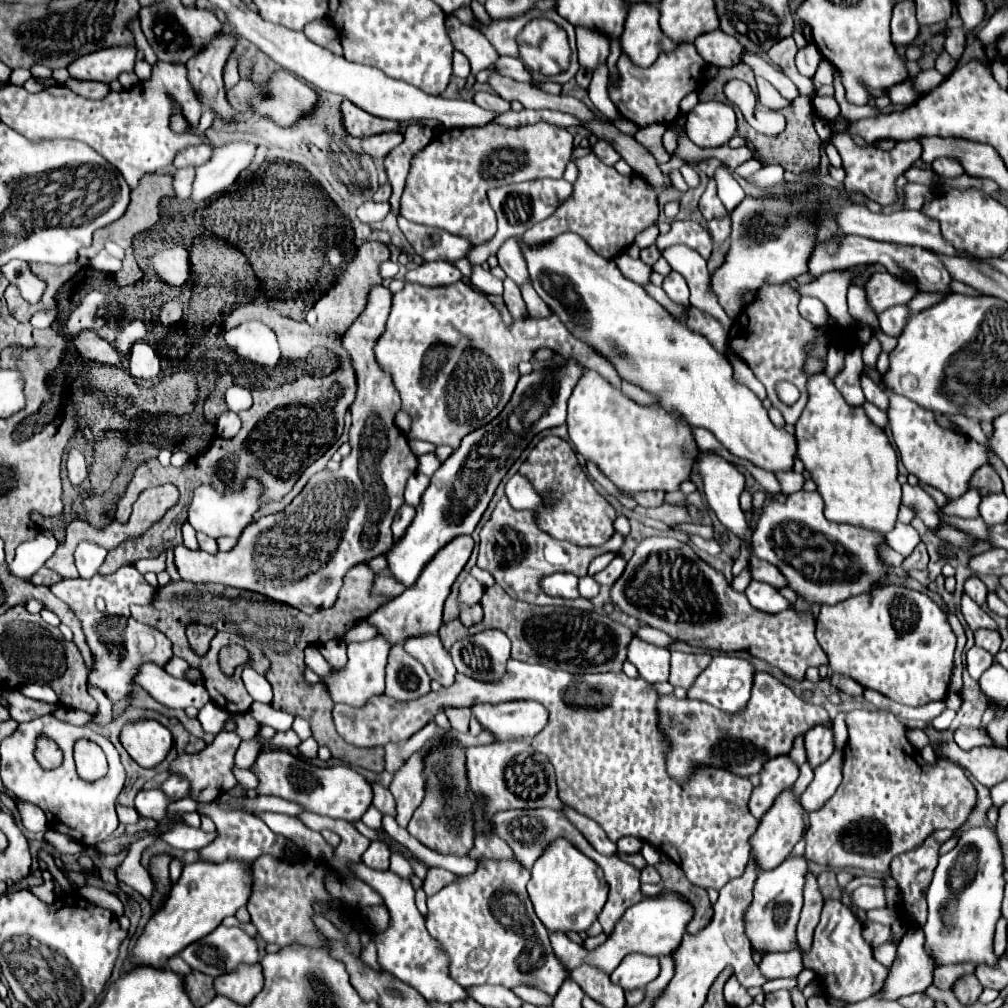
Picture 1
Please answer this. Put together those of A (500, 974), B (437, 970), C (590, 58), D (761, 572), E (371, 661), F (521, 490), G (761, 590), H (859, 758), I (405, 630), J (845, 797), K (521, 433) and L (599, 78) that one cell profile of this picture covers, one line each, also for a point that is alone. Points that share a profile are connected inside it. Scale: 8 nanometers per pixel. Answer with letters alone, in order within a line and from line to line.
A
B
C
D
E
F
G
H J
I
K
L

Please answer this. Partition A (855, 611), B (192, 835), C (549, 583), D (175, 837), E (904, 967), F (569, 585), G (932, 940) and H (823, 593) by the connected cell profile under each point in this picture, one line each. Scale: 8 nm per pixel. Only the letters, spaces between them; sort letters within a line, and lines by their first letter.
A
B D
C F
E
G
H

